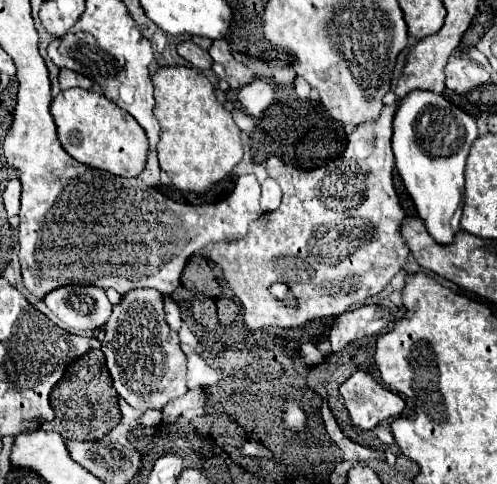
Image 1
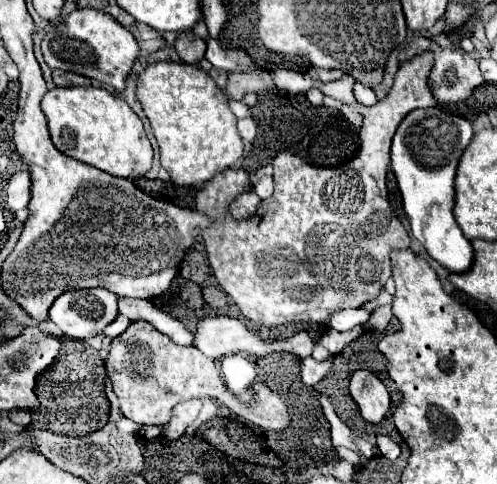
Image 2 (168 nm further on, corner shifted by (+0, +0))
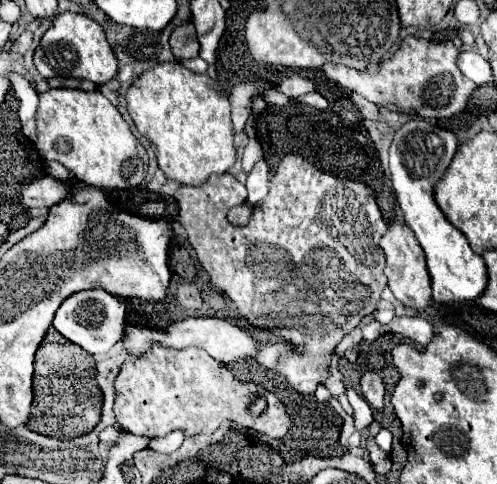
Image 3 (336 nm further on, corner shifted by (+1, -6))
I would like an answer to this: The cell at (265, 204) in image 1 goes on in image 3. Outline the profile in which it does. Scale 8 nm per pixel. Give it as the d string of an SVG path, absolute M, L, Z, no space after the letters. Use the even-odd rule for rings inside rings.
M258 162L248 180L246 180L246 188L248 188L248 204L258 204L264 196L266 196L266 188L268 188L268 166L266 162Z

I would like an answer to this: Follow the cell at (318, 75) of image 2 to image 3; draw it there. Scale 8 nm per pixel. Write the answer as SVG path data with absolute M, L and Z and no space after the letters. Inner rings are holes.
M406 36L398 52L382 62L372 64L364 72L342 64L324 64L322 72L328 80L336 82L348 92L360 94L366 100L386 106L390 110L400 112L416 112L422 118L450 118L466 108L466 102L476 88L472 80L468 80L458 68L458 50L452 42L434 44L422 38Z

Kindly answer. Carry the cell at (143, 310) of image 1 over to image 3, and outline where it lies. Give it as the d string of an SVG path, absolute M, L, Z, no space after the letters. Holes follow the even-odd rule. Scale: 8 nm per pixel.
M154 344L142 356L130 354L120 368L114 390L114 414L120 428L148 438L166 436L172 430L184 430L188 436L214 432L220 422L226 420L252 428L270 438L286 436L292 426L286 406L274 394L266 394L264 390L258 392L256 384L238 382L224 364L212 360L198 348L174 350ZM258 394L264 396L266 408L260 416L252 416L248 412L248 404Z

